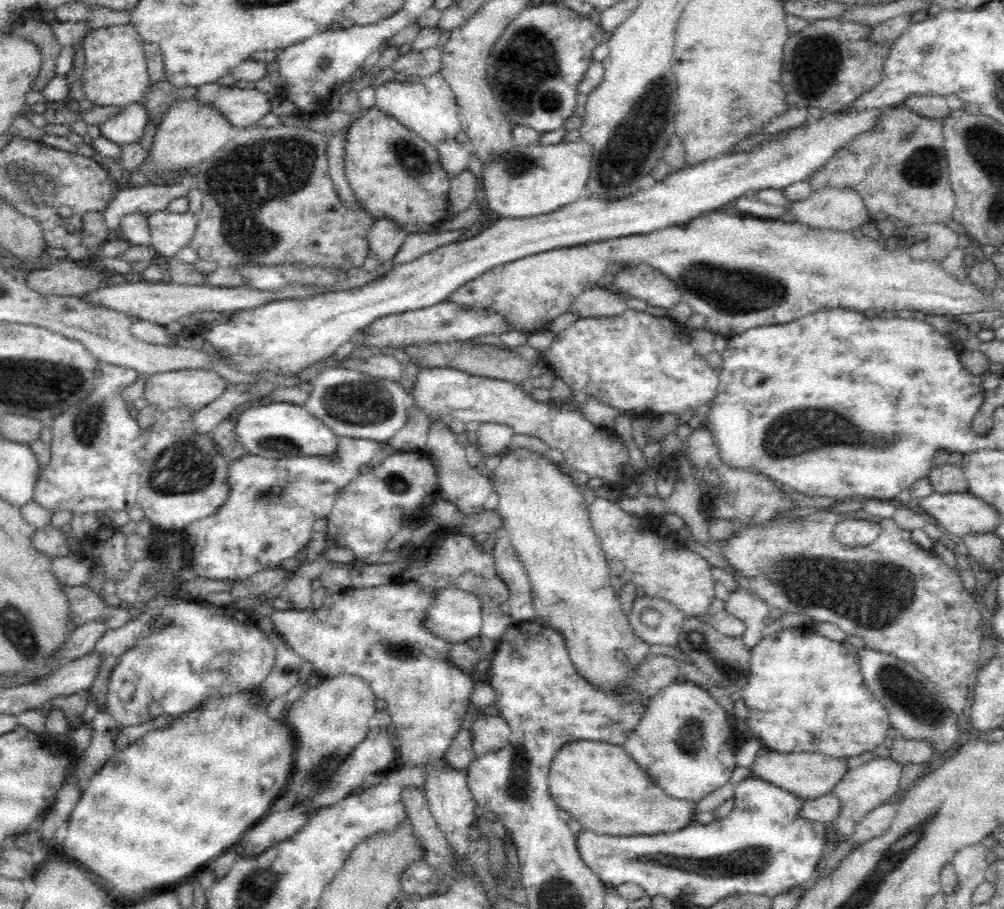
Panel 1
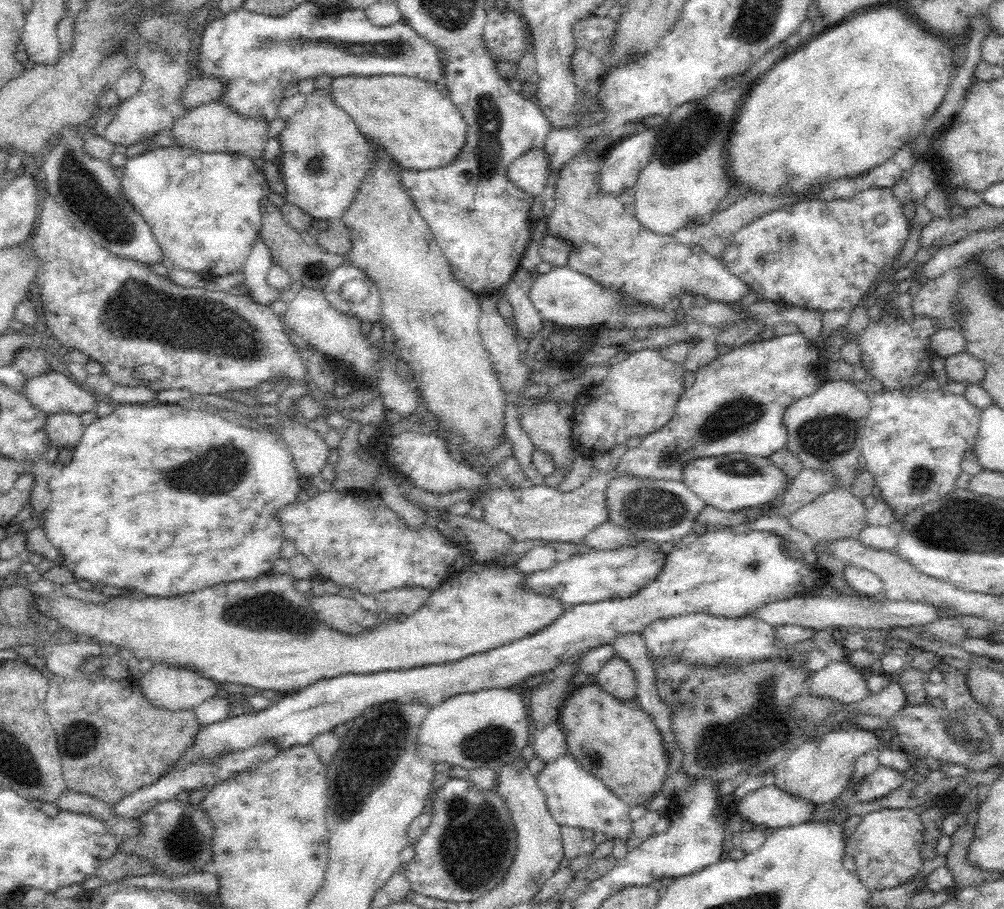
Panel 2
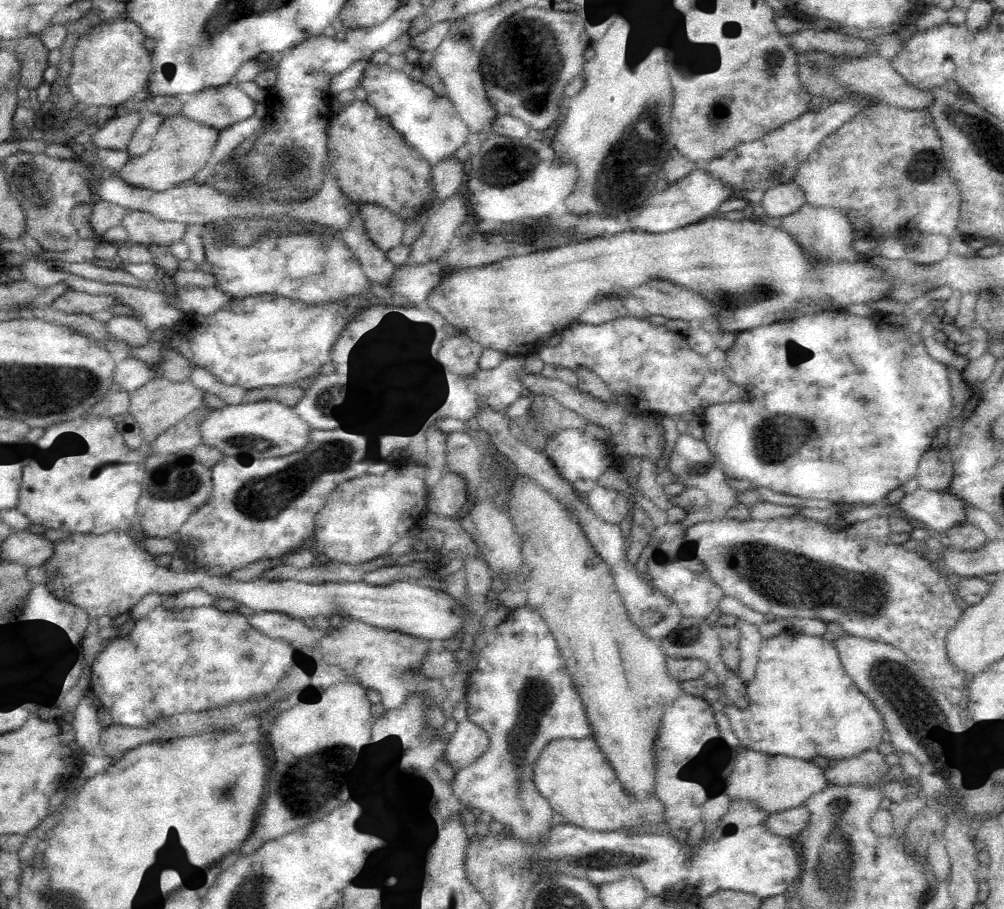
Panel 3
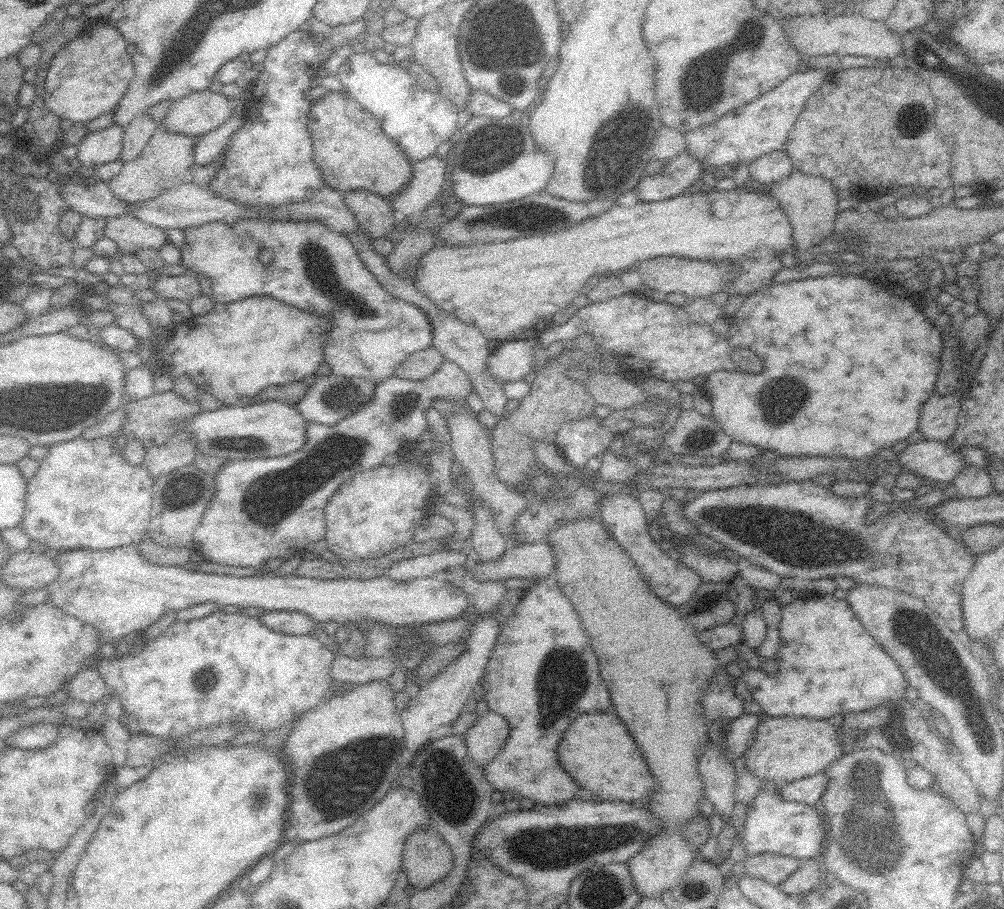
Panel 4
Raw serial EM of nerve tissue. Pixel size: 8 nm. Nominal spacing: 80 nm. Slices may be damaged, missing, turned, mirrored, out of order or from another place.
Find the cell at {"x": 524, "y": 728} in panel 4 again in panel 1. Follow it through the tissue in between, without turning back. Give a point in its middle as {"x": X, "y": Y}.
{"x": 539, "y": 691}

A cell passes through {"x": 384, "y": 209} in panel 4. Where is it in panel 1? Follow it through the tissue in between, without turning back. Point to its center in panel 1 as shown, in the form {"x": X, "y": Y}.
{"x": 385, "y": 237}

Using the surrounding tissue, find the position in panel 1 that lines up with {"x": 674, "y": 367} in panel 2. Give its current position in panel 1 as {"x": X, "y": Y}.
{"x": 331, "y": 544}

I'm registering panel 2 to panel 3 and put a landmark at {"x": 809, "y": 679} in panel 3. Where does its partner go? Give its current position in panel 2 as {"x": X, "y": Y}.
{"x": 197, "y": 227}

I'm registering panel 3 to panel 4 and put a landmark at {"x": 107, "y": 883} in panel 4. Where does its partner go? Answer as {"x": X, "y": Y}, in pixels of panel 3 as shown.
{"x": 67, "y": 871}

